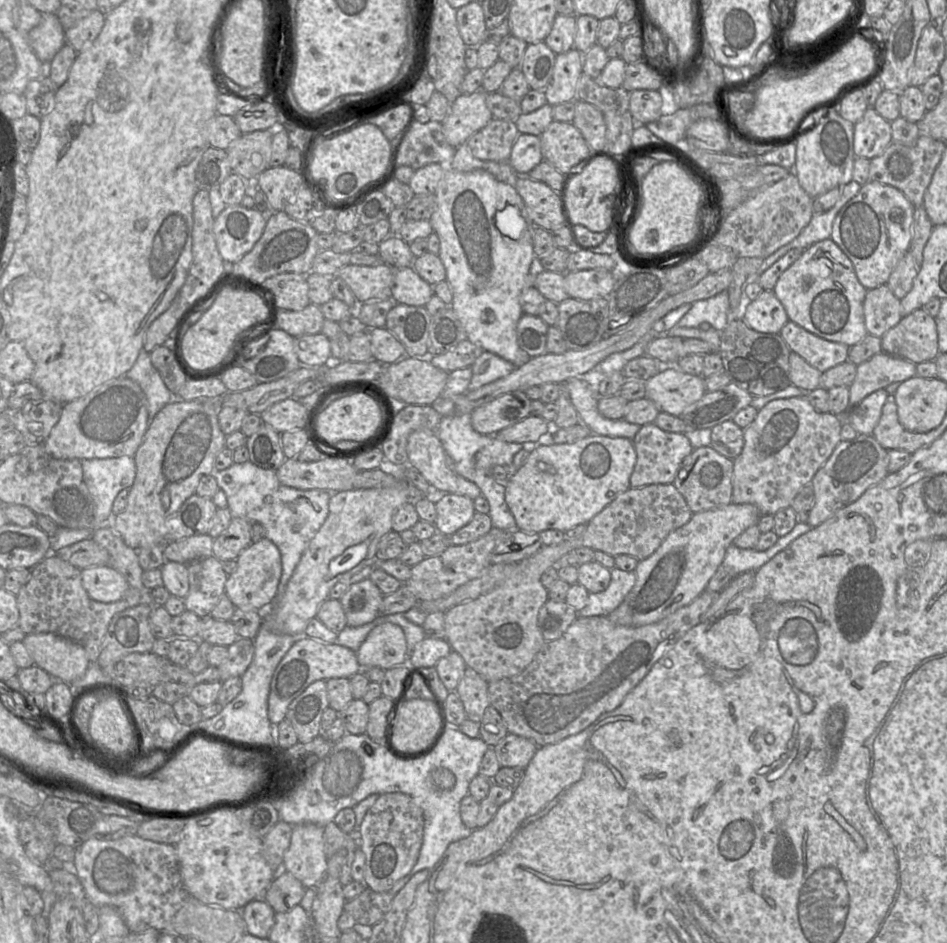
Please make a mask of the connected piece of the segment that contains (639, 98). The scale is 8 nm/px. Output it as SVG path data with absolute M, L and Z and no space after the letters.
M639 89L629 92L629 107L637 125L646 125L661 116L662 96L659 90Z

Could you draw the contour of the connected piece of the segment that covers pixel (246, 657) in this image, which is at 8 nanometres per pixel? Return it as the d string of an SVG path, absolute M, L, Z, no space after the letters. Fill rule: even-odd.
M238 638L227 648L228 656L218 666L221 682L244 674L254 656L254 639Z

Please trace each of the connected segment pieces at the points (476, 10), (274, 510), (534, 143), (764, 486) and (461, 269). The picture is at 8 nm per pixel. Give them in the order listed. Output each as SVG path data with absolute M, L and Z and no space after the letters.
M471 1L456 11L457 27L467 47L477 47L483 42L483 34L487 29L480 3Z
M251 461L213 470L212 475L226 494L232 518L243 517L261 523L266 529L266 538L278 547L282 563L278 595L282 595L302 554L328 516L331 493L322 489L302 490L285 486L280 483L276 470L259 467Z
M519 133L508 160L515 173L526 176L541 161L540 136Z
M805 396L777 399L768 402L758 411L756 418L745 429L743 429L744 446L742 452L733 460L731 502L734 504L752 504L758 508L761 515L775 515L779 510L791 506L794 497L797 495L800 489L812 481L812 478L816 472L824 465L824 463L831 456L837 444L841 441L841 427L842 421L839 416L836 416L833 413L817 412Z
M448 167L445 168L445 172L435 189L434 195L436 198L436 209L431 215L429 221L432 225L433 231L438 235L440 240L438 256L445 267L446 281L450 285L452 291L452 302L450 304L450 308L454 311L463 328L465 329L467 339L469 341L480 346L483 351L491 352L511 362L515 367L522 366L528 362L531 357L519 346L516 328L519 319L523 315L521 308L521 295L524 289L530 284L530 265L535 257L533 250L534 222L528 215L523 199L511 181L500 181L485 170L461 172L455 171Z

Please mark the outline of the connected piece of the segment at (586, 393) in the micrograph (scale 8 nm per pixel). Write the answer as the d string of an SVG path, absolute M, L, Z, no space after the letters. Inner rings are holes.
M575 377L562 384L579 414L579 422L584 424L591 434L634 439L641 428L640 425L629 423L624 419L608 419L600 414L598 410L600 397L597 394L595 378Z

